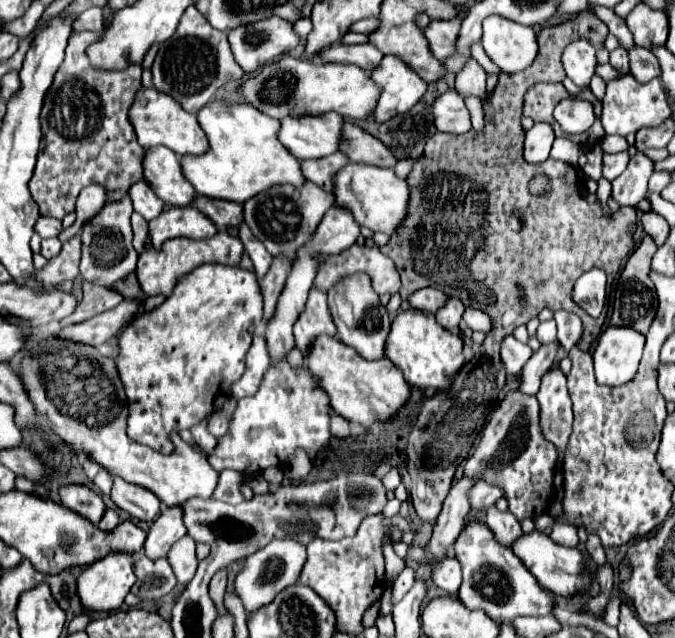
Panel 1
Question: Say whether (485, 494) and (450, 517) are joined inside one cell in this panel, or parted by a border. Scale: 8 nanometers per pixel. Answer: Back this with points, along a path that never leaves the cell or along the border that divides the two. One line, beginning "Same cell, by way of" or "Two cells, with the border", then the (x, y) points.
Two cells, with the border (470, 508), (470, 490), (479, 481), (482, 480)

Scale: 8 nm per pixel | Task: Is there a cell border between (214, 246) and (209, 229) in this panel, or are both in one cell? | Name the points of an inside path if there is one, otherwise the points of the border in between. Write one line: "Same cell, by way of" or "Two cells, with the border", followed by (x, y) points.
Two cells, with the border (158, 249), (162, 247), (165, 241), (173, 240), (175, 237), (186, 237), (196, 240), (206, 239), (216, 236), (218, 230)

